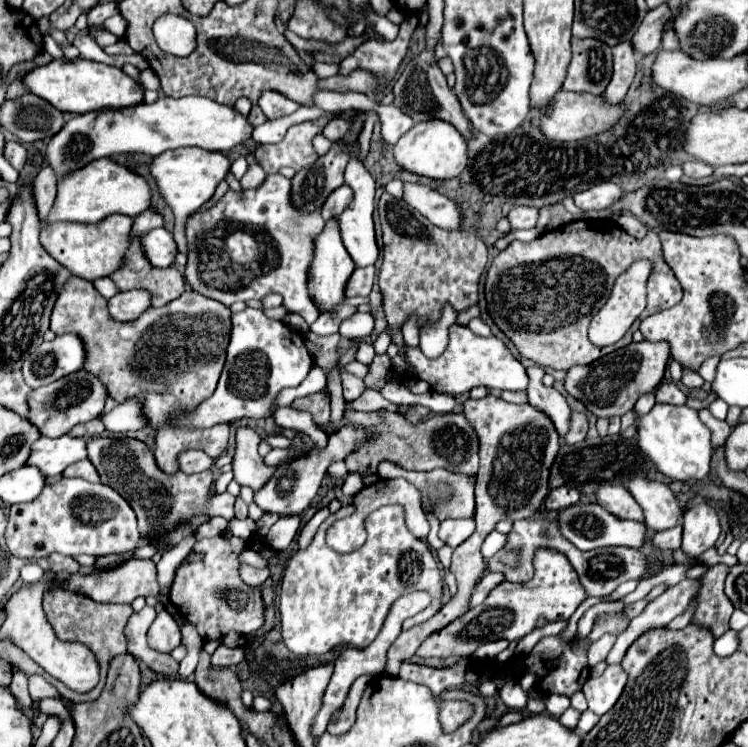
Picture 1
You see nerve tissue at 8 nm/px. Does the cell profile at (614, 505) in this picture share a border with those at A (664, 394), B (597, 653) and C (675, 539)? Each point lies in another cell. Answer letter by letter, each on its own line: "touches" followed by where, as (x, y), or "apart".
A: apart
B: apart
C: apart

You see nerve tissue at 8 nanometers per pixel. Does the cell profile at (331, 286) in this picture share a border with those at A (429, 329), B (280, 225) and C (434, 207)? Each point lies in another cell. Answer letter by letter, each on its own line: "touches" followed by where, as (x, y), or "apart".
A: apart
B: touches (309, 269)
C: apart

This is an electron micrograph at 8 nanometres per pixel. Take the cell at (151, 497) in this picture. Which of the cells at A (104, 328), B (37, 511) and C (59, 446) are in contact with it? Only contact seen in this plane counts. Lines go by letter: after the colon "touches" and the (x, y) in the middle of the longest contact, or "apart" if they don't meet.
A: touches (160, 468)
B: touches (129, 506)
C: touches (86, 448)

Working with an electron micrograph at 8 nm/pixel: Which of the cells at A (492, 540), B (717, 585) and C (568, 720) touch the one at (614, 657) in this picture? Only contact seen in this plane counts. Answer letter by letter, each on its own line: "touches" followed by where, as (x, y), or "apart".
A: apart
B: touches (696, 589)
C: apart

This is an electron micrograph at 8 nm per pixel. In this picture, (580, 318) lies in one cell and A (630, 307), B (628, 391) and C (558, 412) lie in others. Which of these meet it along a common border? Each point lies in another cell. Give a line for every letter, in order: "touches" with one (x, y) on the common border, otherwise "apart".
A: touches (607, 299)
B: touches (599, 358)
C: touches (540, 365)

